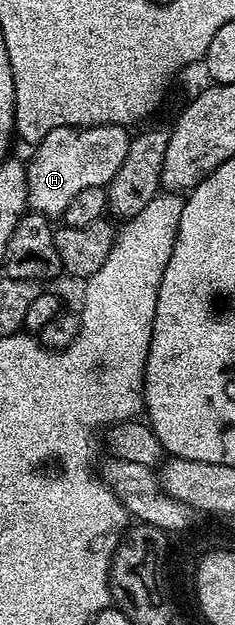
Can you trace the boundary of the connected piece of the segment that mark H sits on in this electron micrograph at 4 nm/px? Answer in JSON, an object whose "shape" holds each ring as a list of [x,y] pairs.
{"shape":[[[65,125],[56,127],[44,135],[44,139],[38,145],[33,146],[30,161],[25,162],[26,186],[28,187],[27,206],[33,212],[43,213],[51,219],[61,218],[62,212],[72,203],[72,199],[80,191],[87,187],[105,187],[110,184],[112,175],[120,171],[120,165],[124,163],[124,157],[128,155],[131,134],[125,125]]]}

